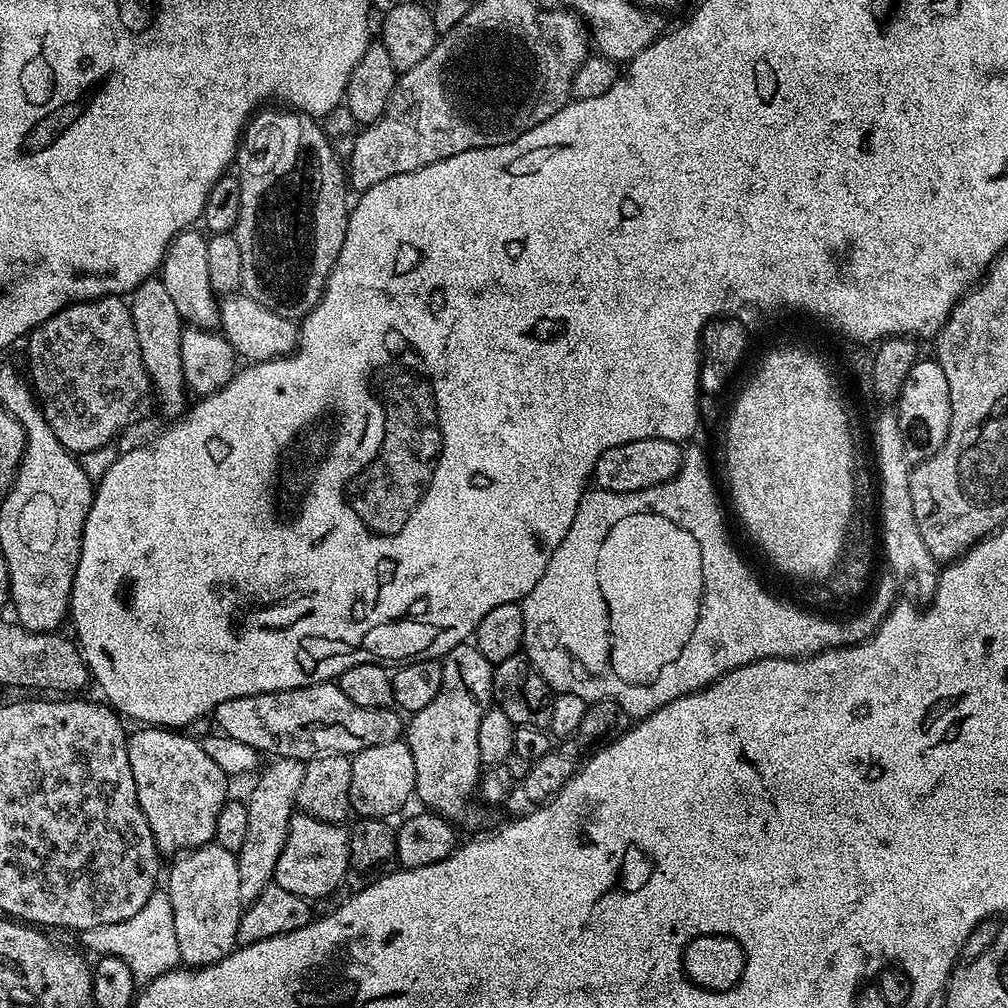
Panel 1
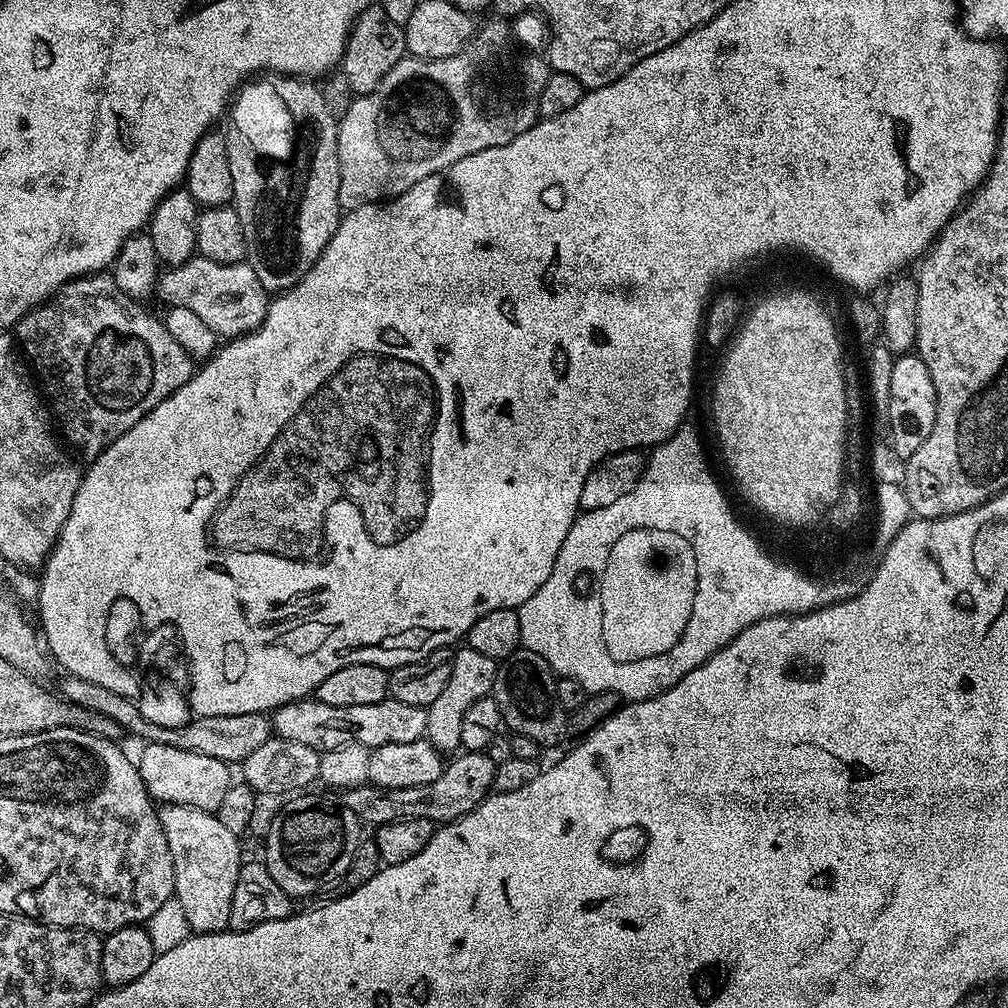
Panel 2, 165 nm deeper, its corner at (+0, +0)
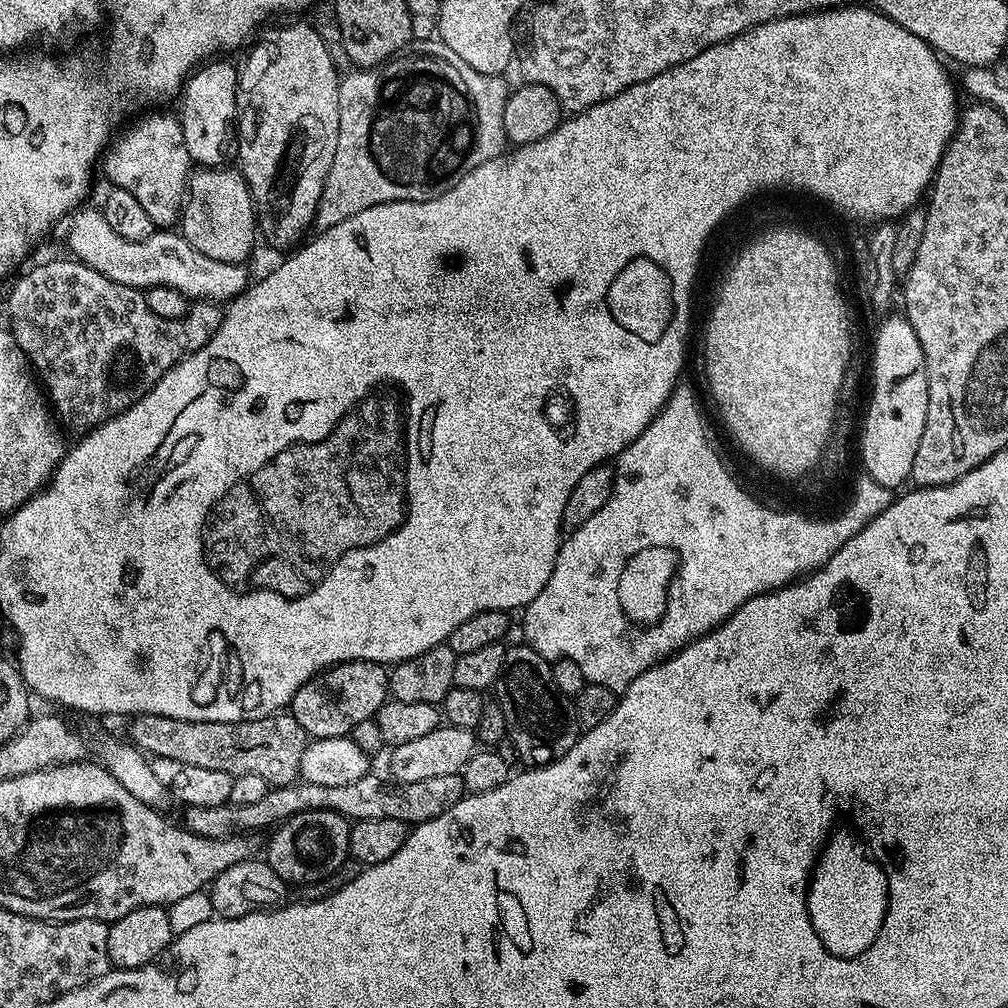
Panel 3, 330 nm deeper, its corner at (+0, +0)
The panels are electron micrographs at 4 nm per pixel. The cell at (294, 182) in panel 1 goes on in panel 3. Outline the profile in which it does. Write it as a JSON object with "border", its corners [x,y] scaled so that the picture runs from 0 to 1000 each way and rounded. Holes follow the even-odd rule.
{"border":[[[309,23],[278,24],[275,28],[265,28],[253,37],[252,43],[245,49],[246,61],[242,67],[240,63],[236,75],[236,169],[248,185],[257,233],[261,237],[263,234],[274,246],[289,247],[303,237],[302,229],[311,225],[313,205],[331,161],[331,149],[335,149],[338,76]]]}

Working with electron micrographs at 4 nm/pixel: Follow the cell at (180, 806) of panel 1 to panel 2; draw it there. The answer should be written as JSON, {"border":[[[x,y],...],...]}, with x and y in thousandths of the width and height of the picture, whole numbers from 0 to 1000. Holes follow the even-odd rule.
{"border":[[[150,736],[142,739],[143,747],[137,750],[137,761],[139,771],[145,780],[148,791],[152,795],[164,798],[184,798],[199,802],[205,806],[213,806],[216,800],[220,800],[220,792],[224,792],[224,784],[232,777],[232,770],[229,770],[227,759],[216,752],[208,752],[204,748],[192,748],[188,744],[181,744],[177,740],[168,738],[152,738]]]}

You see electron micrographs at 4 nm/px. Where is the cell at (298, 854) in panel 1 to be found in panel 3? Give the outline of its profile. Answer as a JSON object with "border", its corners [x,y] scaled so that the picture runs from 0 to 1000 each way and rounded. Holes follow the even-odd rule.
{"border":[[[320,802],[289,810],[269,826],[264,852],[266,858],[287,879],[322,872],[339,859],[345,848],[346,814],[335,806]],[[274,825],[274,826],[273,826]]]}

